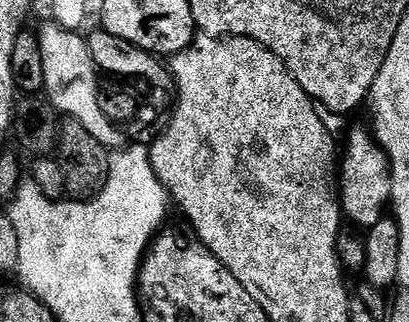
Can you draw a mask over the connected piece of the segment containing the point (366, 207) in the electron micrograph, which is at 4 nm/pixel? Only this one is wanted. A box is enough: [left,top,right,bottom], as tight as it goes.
[338,128,392,230]

